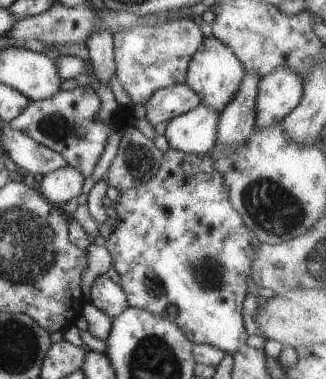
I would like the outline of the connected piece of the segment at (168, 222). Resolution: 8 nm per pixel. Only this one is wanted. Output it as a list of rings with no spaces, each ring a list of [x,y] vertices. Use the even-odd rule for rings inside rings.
[[[170,147],[163,154],[156,176],[144,184],[139,184],[137,187],[120,192],[118,199],[114,201],[113,207],[117,212],[117,219],[115,220],[116,224],[112,234],[105,243],[105,247],[111,254],[114,270],[120,276],[120,284],[126,293],[129,306],[148,311],[150,314],[163,319],[170,319],[174,324],[178,325],[178,328],[182,328],[184,334],[194,344],[206,343],[216,348],[220,347],[226,354],[234,354],[242,345],[246,344],[245,340],[248,335],[242,321],[242,303],[248,293],[246,290],[248,282],[246,280],[251,274],[251,266],[261,241],[256,236],[256,233],[246,226],[242,216],[238,214],[238,211],[230,202],[229,192],[222,173],[213,165],[211,156],[209,154],[186,154]]]

